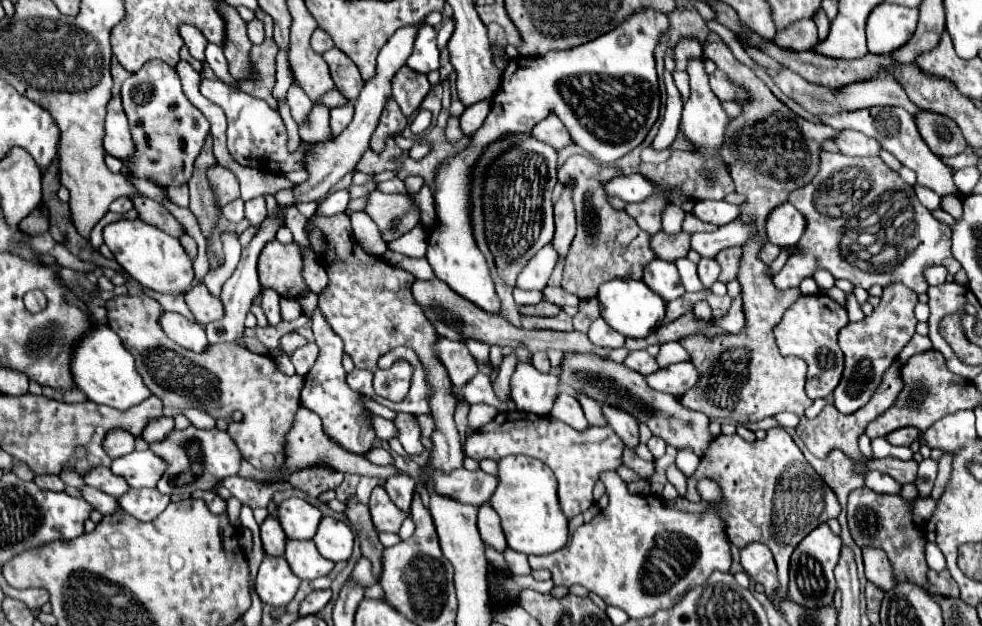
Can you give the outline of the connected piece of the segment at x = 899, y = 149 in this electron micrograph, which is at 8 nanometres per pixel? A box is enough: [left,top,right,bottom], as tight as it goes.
[820,105,958,195]

